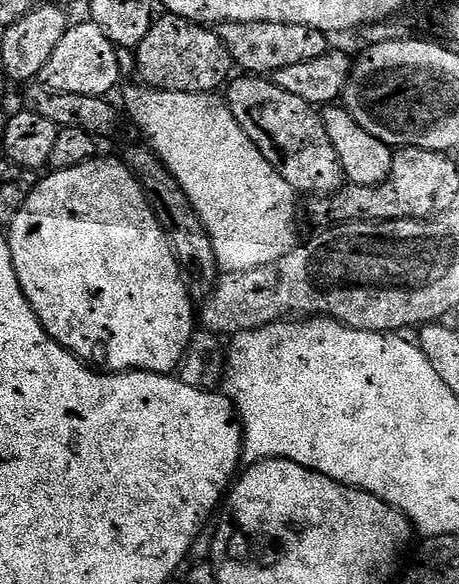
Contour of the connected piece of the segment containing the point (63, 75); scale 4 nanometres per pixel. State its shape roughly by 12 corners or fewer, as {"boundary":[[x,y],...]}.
{"boundary":[[92,20],[72,23],[40,72],[50,91],[108,95],[116,45]]}

